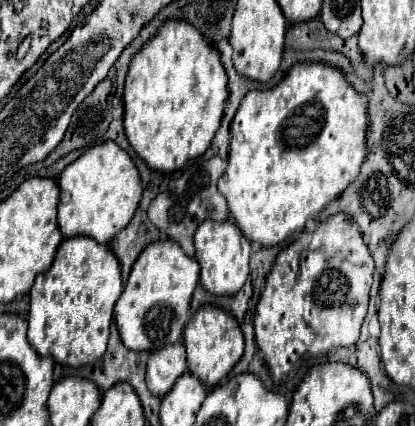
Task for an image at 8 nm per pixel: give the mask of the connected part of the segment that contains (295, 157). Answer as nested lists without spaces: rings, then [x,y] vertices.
[[[297,62],[293,68],[285,74],[285,78],[271,90],[251,90],[243,100],[235,114],[235,120],[231,122],[231,146],[229,146],[229,166],[225,170],[225,176],[219,178],[219,192],[227,198],[229,212],[235,218],[235,224],[243,232],[243,236],[251,242],[259,242],[263,246],[277,246],[279,242],[291,238],[293,234],[303,232],[307,218],[319,214],[331,200],[339,198],[341,192],[355,182],[359,176],[359,168],[367,158],[365,150],[365,132],[367,132],[367,96],[359,94],[347,80],[345,72],[331,64],[323,62]]]

